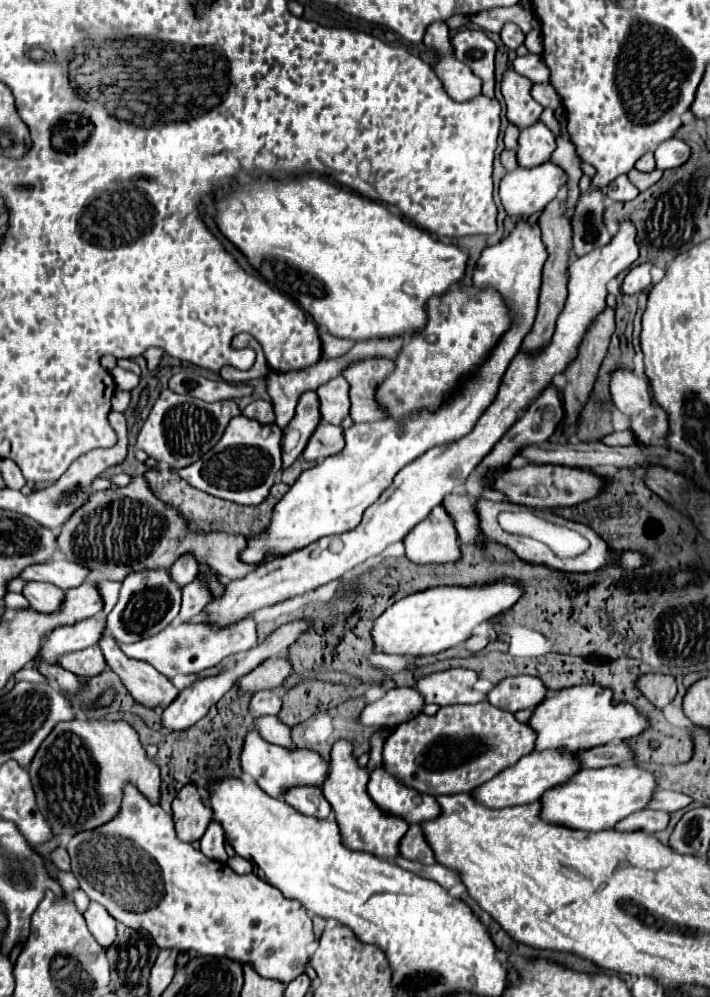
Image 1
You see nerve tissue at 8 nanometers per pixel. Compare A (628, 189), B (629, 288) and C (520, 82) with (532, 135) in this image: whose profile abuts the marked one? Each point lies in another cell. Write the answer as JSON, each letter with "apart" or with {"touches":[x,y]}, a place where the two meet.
{"A":"apart","B":"apart","C":{"touches":[530,126]}}

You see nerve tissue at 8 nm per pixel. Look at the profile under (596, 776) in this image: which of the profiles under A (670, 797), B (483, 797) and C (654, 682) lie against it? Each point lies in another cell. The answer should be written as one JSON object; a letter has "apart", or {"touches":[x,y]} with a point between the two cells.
{"A":{"touches":[649,799]},"B":{"touches":[559,784]},"C":"apart"}

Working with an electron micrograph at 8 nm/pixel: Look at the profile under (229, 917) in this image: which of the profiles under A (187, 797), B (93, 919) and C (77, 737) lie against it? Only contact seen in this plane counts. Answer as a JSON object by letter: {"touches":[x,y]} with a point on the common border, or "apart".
{"A":{"touches":[176,832]},"B":{"touches":[105,909]},"C":{"touches":[119,807]}}

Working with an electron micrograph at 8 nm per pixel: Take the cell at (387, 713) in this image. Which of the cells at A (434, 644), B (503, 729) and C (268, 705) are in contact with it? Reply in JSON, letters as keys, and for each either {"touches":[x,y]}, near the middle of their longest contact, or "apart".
{"A":"apart","B":{"touches":[407,720]},"C":"apart"}

